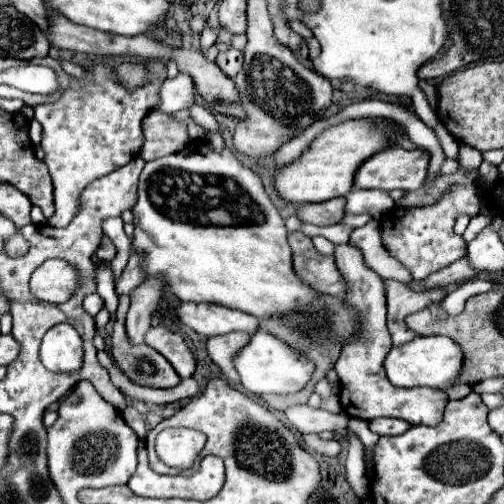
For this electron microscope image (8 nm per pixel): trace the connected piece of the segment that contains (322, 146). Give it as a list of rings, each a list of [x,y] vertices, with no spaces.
[[[354,119],[328,127],[302,151],[298,159],[274,173],[274,189],[284,201],[292,205],[324,203],[334,197],[344,197],[352,187],[352,175],[356,173],[356,167],[368,159],[368,155],[382,151],[386,145],[388,139],[384,139],[384,135],[374,129],[372,119]]]

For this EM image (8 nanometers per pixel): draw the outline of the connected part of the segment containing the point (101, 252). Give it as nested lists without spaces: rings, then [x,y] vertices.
[[[104,235],[102,241],[100,241],[100,247],[98,247],[98,251],[96,251],[96,257],[102,259],[102,261],[112,261],[114,255],[116,255],[116,249],[114,249],[112,241]]]

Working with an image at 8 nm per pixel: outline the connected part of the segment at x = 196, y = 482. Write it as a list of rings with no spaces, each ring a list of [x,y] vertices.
[[[140,443],[138,447],[138,469],[136,473],[130,477],[128,487],[144,497],[184,497],[184,499],[210,499],[212,495],[216,495],[220,491],[220,487],[224,485],[224,463],[220,457],[208,455],[200,461],[198,469],[194,473],[186,475],[158,475],[148,467],[148,457],[146,457],[146,447],[144,443]]]

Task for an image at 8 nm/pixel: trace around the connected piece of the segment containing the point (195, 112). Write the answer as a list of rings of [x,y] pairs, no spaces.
[[[192,103],[192,105],[188,107],[188,111],[190,111],[190,117],[194,119],[194,123],[198,123],[200,127],[204,127],[204,129],[208,129],[208,131],[218,131],[218,123],[216,123],[214,115],[212,115],[208,109],[204,109],[202,105]]]

